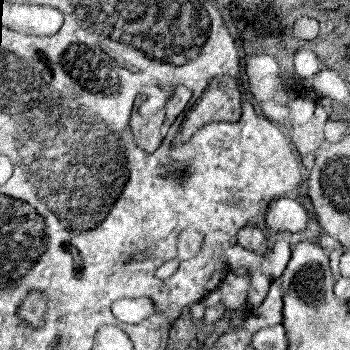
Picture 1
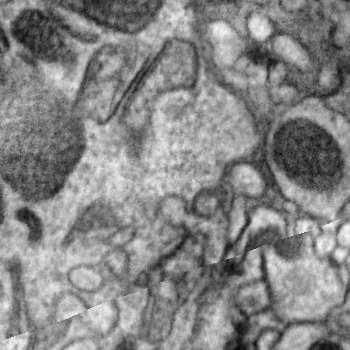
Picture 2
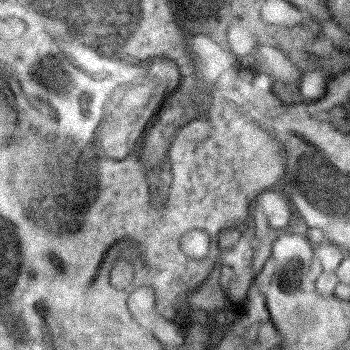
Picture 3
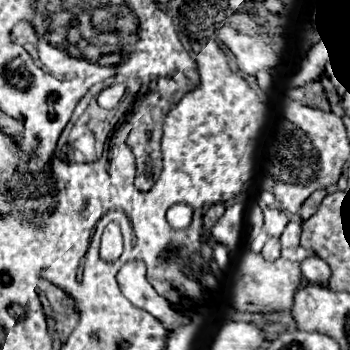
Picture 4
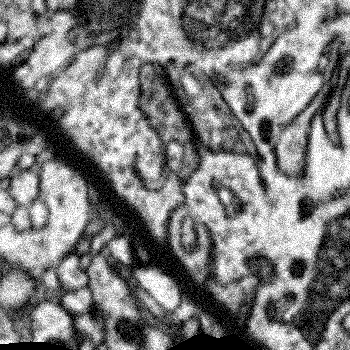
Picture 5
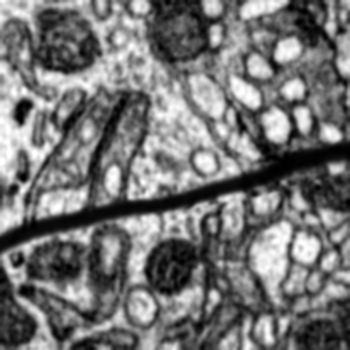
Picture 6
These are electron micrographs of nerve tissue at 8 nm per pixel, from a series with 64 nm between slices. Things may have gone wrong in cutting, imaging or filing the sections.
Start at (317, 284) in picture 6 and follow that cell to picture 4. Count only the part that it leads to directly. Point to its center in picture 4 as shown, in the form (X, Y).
(272, 249)

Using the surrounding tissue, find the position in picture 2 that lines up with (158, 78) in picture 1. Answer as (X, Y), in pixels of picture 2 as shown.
(111, 45)

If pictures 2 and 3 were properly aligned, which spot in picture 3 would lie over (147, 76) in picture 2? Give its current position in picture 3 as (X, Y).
(163, 111)

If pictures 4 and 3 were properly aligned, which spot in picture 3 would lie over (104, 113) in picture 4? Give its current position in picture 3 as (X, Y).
(136, 111)

